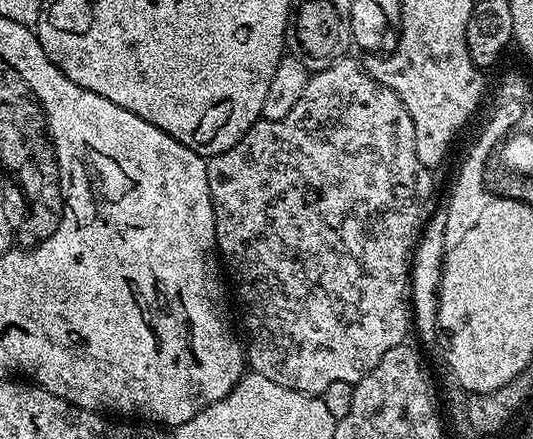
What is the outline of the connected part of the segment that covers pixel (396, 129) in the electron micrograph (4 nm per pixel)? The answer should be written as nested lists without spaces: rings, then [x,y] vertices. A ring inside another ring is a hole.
[[[343,58],[337,60],[332,66],[313,73],[308,86],[304,86],[304,94],[300,94],[300,102],[296,102],[296,106],[292,106],[292,110],[288,110],[288,114],[284,118],[279,120],[263,120],[260,118],[247,130],[244,138],[240,138],[240,142],[236,142],[236,146],[232,146],[232,150],[221,152],[206,160],[208,190],[210,191],[212,206],[214,207],[214,237],[218,243],[217,249],[220,253],[221,263],[225,265],[228,272],[228,267],[230,267],[230,272],[234,275],[234,284],[238,287],[238,296],[242,299],[243,306],[246,307],[246,328],[250,331],[250,344],[248,340],[249,367],[253,371],[259,372],[264,378],[269,378],[271,382],[276,382],[276,386],[284,386],[288,390],[296,390],[297,392],[307,394],[320,394],[324,390],[328,390],[328,386],[332,386],[332,382],[357,384],[359,380],[366,377],[376,367],[380,362],[380,358],[384,358],[384,354],[388,354],[388,350],[392,350],[392,346],[403,343],[409,337],[406,336],[409,332],[411,335],[410,270],[414,262],[414,249],[418,247],[418,239],[422,236],[426,223],[430,220],[430,215],[434,213],[436,207],[436,201],[434,201],[435,173],[431,169],[426,168],[424,162],[420,162],[420,154],[416,154],[416,130],[412,126],[412,118],[408,114],[404,102],[392,90],[388,90],[388,86],[373,80],[359,61],[357,64],[356,61],[350,59]]]

